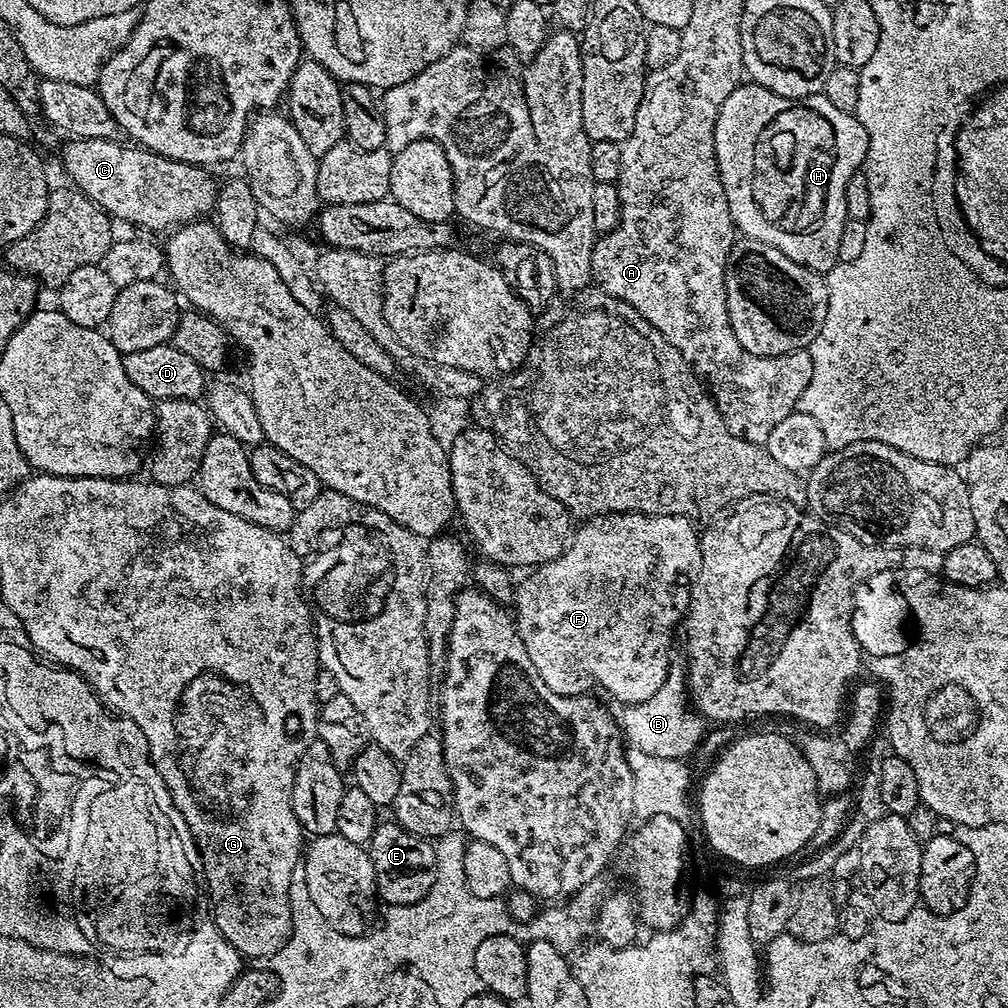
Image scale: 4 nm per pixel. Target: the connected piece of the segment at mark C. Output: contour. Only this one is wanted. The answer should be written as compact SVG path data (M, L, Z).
M72 138L68 142L69 144L60 152L60 160L64 163L69 178L72 179L69 181L117 221L125 220L128 224L137 224L138 227L149 228L152 232L167 233L182 224L194 224L198 220L205 219L216 207L218 184L217 181L212 181L212 176L208 173L211 171L207 167L171 160L139 146L123 148L116 140Z

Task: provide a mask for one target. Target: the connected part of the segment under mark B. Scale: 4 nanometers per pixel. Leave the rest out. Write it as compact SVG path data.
M669 671L666 682L658 689L654 698L646 698L641 704L630 704L623 709L624 717L618 723L622 736L629 745L637 747L659 758L684 760L700 744L704 736L706 721L690 703L686 676L683 671Z

